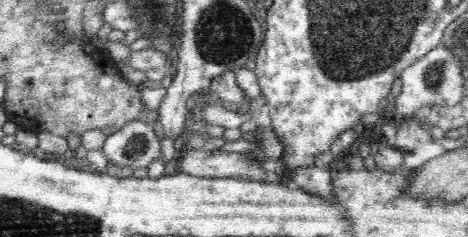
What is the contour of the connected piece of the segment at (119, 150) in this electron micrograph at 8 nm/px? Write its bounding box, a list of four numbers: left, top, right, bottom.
[100,121,162,170]

